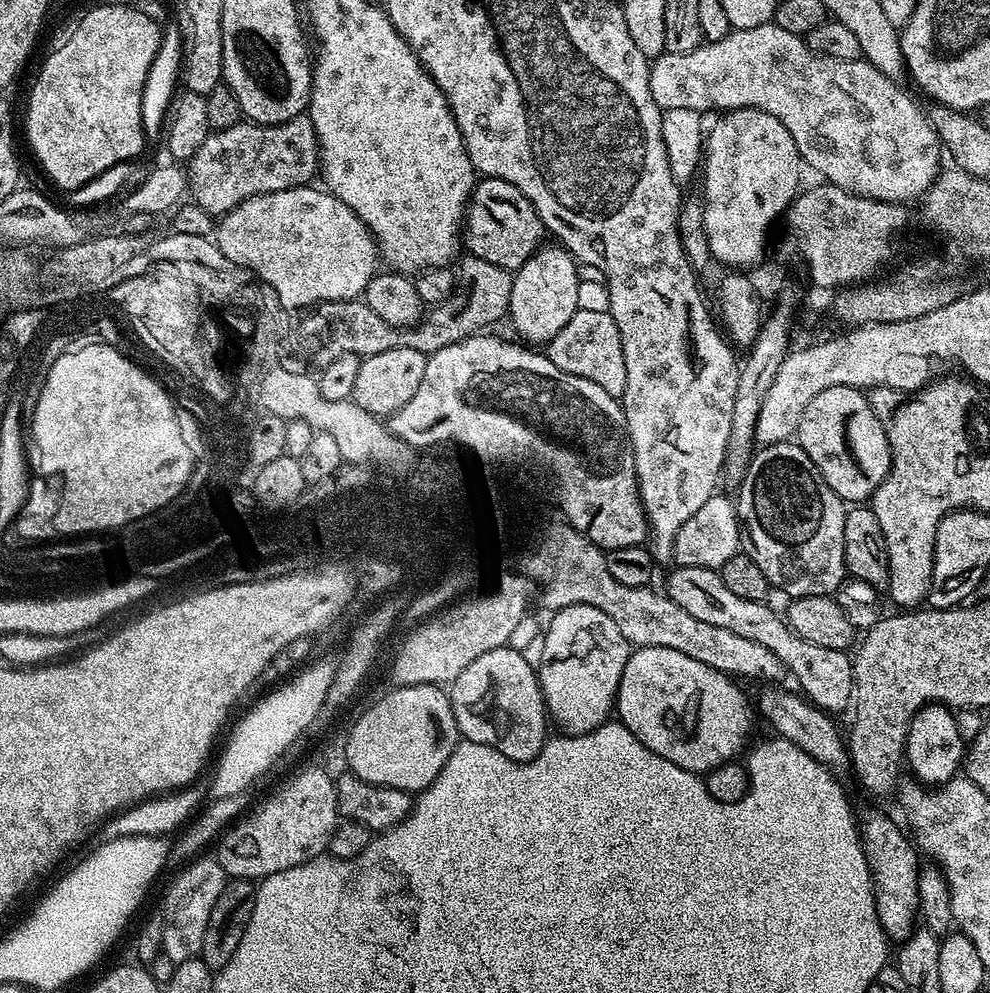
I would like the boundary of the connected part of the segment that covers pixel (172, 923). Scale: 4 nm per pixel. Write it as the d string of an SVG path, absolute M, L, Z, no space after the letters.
M215 858L196 860L188 864L176 876L176 881L168 888L164 896L164 913L162 919L162 952L172 959L173 965L199 957L202 950L202 938L206 938L206 922L210 922L210 910L218 902L226 883L226 873Z

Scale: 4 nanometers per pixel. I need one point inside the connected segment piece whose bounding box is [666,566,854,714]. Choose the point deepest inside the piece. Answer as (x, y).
(825, 675)

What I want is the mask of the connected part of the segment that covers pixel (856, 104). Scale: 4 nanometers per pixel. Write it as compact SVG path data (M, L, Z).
M769 22L762 26L754 26L753 28L731 30L720 41L701 43L700 47L686 54L674 54L673 52L663 51L651 61L648 77L650 78L650 94L654 98L656 105L664 112L669 112L675 108L689 108L704 114L707 113L707 108L713 104L714 107L720 108L719 110L760 108L766 114L774 114L774 118L778 118L782 122L782 126L786 126L786 130L790 130L790 138L794 138L794 146L798 146L801 161L807 167L809 164L820 175L820 178L823 178L827 183L838 186L847 192L853 192L855 196L865 196L871 200L881 200L887 204L903 205L905 203L904 200L912 200L915 196L923 197L928 189L935 184L936 177L942 171L942 163L940 164L940 152L942 153L940 137L937 136L931 122L926 119L925 109L923 107L920 109L899 88L901 85L897 81L886 78L886 74L874 70L874 66L870 66L868 61L863 58L859 60L843 60L833 56L823 56L820 52L811 52L808 49L808 41L805 37L790 34L790 30L782 30L782 26L778 26L774 22Z

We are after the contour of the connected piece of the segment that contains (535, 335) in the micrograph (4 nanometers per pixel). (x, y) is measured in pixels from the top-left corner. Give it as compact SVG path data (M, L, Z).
M541 246L520 268L515 269L510 290L508 316L516 327L521 341L532 346L547 345L570 322L570 318L581 307L580 276L576 273L577 261L563 246L548 248Z

